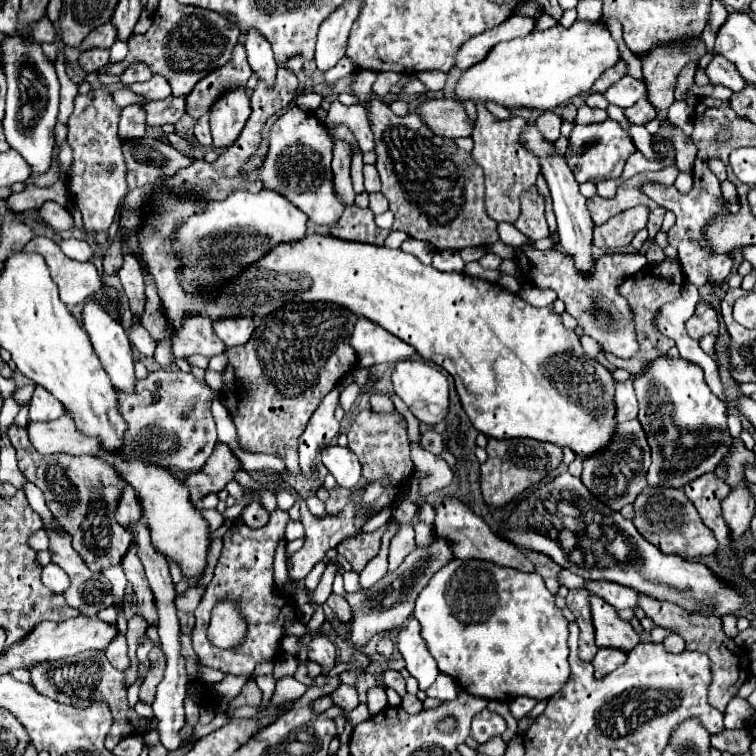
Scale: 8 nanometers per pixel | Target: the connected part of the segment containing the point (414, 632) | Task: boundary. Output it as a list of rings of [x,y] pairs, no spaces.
[[[411,618],[403,632],[399,632],[397,636],[397,650],[401,652],[409,674],[419,682],[419,690],[427,690],[439,676],[439,668],[433,656],[427,652],[419,630],[421,630],[419,622]]]

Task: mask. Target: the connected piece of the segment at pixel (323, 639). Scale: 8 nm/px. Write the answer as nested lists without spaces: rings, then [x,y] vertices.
[[[315,634],[309,642],[309,660],[323,666],[323,672],[329,672],[335,666],[335,646],[325,634]]]

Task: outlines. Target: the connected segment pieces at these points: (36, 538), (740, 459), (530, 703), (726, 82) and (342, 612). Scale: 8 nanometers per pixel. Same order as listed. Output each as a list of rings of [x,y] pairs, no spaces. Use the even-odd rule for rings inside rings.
[[[39,530],[39,532],[31,534],[31,542],[29,542],[29,544],[35,548],[35,552],[47,550],[47,546],[49,546],[49,538],[47,538],[47,532],[45,532],[45,530]]]
[[[735,440],[735,446],[725,456],[725,462],[727,462],[727,468],[729,468],[729,472],[727,472],[727,484],[735,486],[741,480],[745,480],[743,466],[745,466],[745,462],[755,464],[755,456],[753,456],[751,450],[745,448],[745,444],[741,440]]]
[[[521,696],[521,698],[515,698],[515,700],[509,702],[509,712],[515,716],[515,720],[521,720],[523,716],[527,716],[527,714],[533,710],[535,704],[537,704],[535,698],[525,698],[525,696]]]
[[[713,56],[713,60],[709,62],[705,74],[711,78],[711,84],[727,86],[733,92],[741,92],[745,88],[745,80],[739,76],[735,64],[731,64],[723,56]]]
[[[331,594],[325,604],[337,614],[337,618],[339,618],[341,622],[349,622],[349,620],[351,620],[351,608],[349,608],[349,604],[347,604],[347,600],[345,600],[343,596]]]

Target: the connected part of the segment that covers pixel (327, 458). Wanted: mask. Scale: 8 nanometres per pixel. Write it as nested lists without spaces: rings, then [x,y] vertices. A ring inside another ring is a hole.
[[[329,444],[321,452],[321,460],[343,488],[355,488],[361,482],[361,464],[357,456],[339,444]]]

